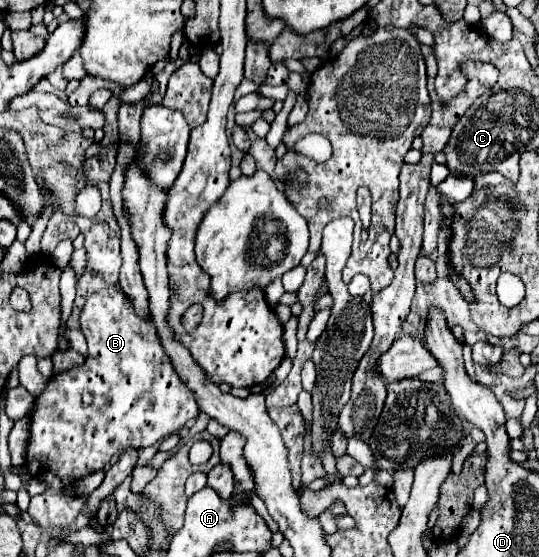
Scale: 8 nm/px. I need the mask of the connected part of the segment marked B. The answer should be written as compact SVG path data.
M118 285L100 289L98 293L90 295L80 315L80 327L88 341L86 363L52 375L44 393L36 399L36 409L30 417L26 465L32 477L46 483L46 493L30 499L28 513L44 531L52 527L68 529L74 523L84 505L84 497L68 495L68 489L76 479L100 471L120 449L140 449L160 443L162 439L178 433L186 421L198 417L200 413L194 393L188 391L188 387L180 381L168 355L160 347L154 321L150 317L140 319Z

